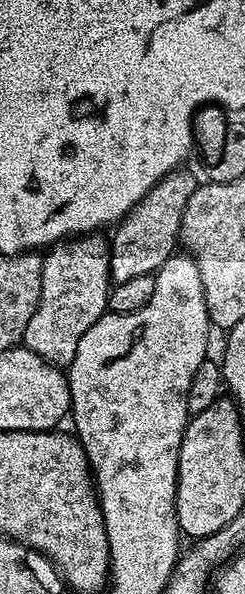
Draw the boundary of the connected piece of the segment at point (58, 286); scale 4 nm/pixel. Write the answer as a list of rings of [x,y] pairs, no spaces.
[[[80,234],[60,243],[52,244],[43,256],[41,270],[41,302],[39,308],[33,310],[33,318],[29,318],[29,326],[25,326],[22,347],[33,350],[45,362],[55,367],[65,368],[73,362],[73,354],[77,354],[77,342],[85,335],[85,330],[93,326],[108,311],[107,297],[111,295],[113,281],[111,278],[111,250],[109,240],[103,234]]]

